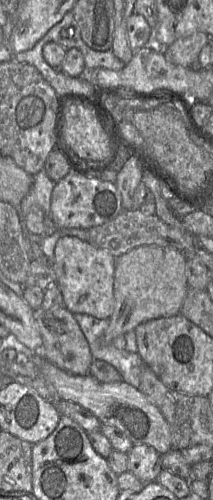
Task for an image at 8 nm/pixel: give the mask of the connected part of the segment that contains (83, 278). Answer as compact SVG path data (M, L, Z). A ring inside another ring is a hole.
M61 236L54 250L53 268L64 306L73 314L88 314L98 319L109 319L114 309L115 260L107 250L74 236Z

